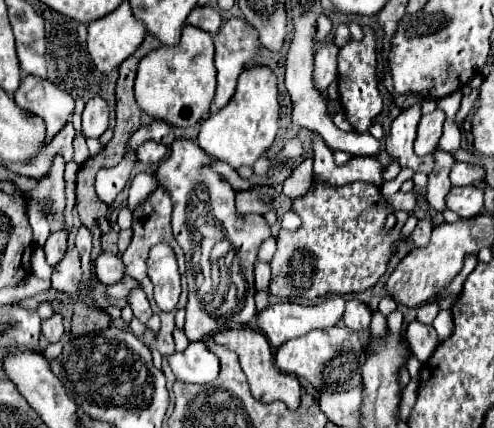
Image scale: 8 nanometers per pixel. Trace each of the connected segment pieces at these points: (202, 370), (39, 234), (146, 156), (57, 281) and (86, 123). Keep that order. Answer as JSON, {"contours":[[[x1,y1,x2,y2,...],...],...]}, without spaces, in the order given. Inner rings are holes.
{"contours":[[[191,342,187,350,173,352,169,356,169,366,177,380,191,384,213,382,219,374,219,360,207,350,205,342]],[[31,206,29,208,29,224,33,228,33,244,35,244,35,248,43,246,47,236,49,236,49,220,47,220,47,216,43,216,39,208]],[[143,142,139,148,137,148,137,160,143,162,143,164,157,164,165,158,167,154,167,146,159,144,159,142]],[[69,246,65,258,59,262,59,266,53,268,51,274,51,284,57,290,63,290,67,294,75,294,79,290,79,276,81,276,81,262,79,262,79,252,75,246],[73,270,75,270,75,280,73,280]],[[95,96,87,102,83,110,83,136,99,138,109,126,109,106,101,96]]]}

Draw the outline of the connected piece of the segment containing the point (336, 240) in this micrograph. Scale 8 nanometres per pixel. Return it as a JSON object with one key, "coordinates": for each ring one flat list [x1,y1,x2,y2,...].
{"coordinates":[[357,181,337,188,323,182,313,184,307,196,293,202,303,226,295,232,277,234,277,252,271,264,269,290,279,298,323,298,327,294,353,294,371,288,387,270,391,244,399,238,407,220,407,212,395,212,397,226,391,232,383,230,387,204,379,188,367,188,367,182]]}

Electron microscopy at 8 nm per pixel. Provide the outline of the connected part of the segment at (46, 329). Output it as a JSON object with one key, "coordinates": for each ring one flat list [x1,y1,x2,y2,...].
{"coordinates":[[55,314,53,318,45,320,43,322,43,336,53,344,53,342,59,342,61,336,63,336,65,328,63,328,63,318,59,314]]}

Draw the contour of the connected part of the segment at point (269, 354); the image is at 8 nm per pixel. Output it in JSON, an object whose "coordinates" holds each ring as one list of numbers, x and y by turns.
{"coordinates":[[231,328,231,330,221,330,213,334,213,340,229,350,233,350,239,356,241,368,249,380,249,388,251,394,255,398,259,398,261,402,273,402,273,400,281,400,285,402,291,410,297,410,301,404,301,384,295,376,291,374,283,374,273,360,273,350,265,338,263,332,259,330,251,330,251,328]]}

